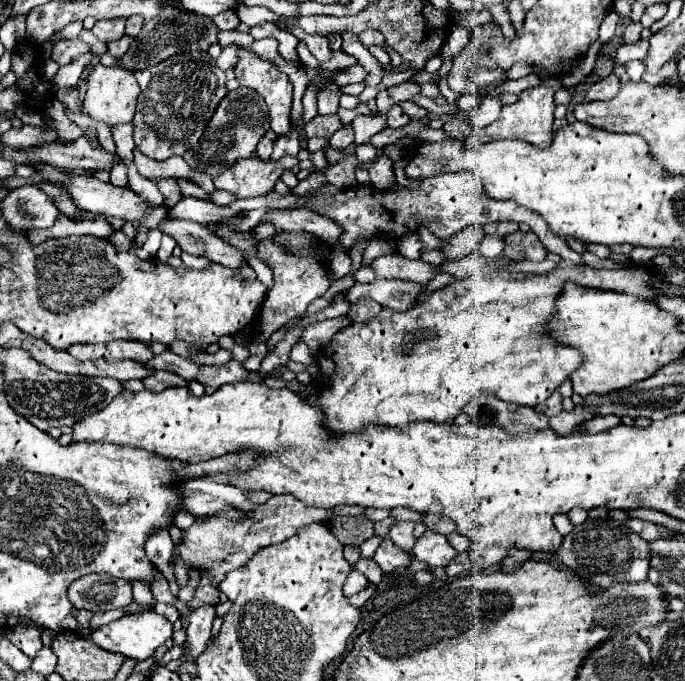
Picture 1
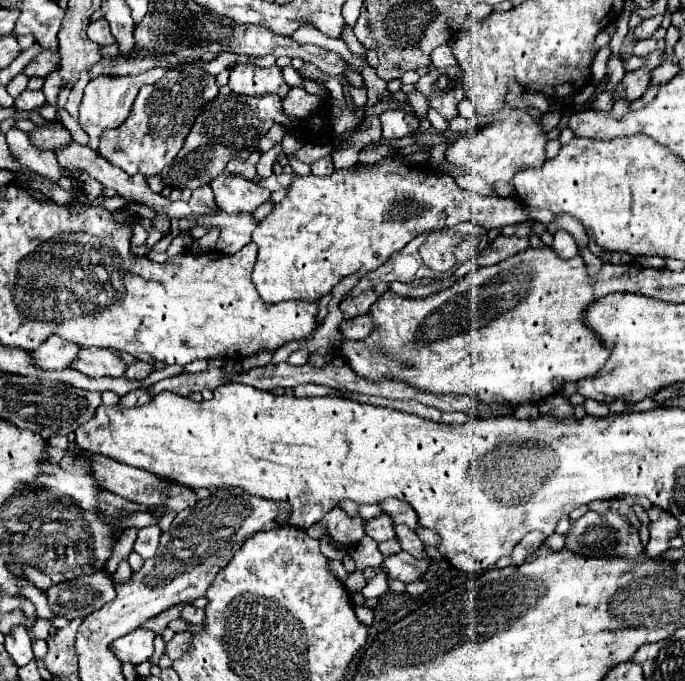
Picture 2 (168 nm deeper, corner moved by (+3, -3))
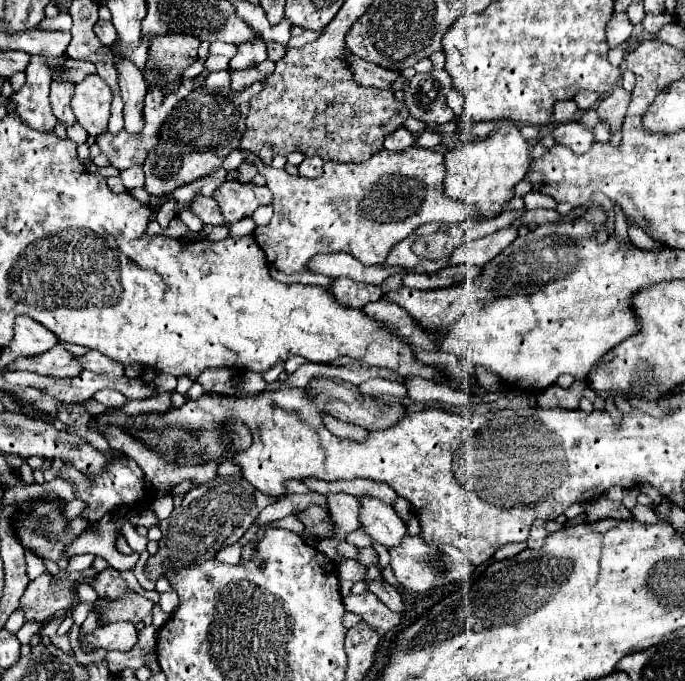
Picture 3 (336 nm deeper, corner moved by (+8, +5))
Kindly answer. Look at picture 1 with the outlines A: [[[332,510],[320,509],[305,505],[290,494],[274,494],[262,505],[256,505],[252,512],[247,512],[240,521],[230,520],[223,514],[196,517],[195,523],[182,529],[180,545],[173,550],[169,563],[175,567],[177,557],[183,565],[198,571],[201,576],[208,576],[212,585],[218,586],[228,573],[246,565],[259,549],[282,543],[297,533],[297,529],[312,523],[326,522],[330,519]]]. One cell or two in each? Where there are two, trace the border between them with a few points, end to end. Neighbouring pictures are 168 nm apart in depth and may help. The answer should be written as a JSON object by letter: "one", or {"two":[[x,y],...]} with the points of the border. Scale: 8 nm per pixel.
{"A":"one"}

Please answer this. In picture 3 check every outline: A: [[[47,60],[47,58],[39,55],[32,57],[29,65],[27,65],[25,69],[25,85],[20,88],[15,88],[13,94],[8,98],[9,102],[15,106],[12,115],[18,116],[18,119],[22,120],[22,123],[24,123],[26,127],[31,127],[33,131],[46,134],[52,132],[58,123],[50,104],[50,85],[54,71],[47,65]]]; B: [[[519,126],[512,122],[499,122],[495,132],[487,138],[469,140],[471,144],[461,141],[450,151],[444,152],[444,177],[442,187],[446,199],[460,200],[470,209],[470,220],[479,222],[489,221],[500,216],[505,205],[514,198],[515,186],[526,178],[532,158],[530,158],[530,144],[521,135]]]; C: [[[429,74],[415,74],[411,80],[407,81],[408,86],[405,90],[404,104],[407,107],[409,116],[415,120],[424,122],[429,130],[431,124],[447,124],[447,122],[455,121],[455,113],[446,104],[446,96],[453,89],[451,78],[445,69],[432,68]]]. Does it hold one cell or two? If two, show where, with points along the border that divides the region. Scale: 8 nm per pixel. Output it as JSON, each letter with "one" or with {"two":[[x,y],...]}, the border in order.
{"A":"one","B":"one","C":"one"}

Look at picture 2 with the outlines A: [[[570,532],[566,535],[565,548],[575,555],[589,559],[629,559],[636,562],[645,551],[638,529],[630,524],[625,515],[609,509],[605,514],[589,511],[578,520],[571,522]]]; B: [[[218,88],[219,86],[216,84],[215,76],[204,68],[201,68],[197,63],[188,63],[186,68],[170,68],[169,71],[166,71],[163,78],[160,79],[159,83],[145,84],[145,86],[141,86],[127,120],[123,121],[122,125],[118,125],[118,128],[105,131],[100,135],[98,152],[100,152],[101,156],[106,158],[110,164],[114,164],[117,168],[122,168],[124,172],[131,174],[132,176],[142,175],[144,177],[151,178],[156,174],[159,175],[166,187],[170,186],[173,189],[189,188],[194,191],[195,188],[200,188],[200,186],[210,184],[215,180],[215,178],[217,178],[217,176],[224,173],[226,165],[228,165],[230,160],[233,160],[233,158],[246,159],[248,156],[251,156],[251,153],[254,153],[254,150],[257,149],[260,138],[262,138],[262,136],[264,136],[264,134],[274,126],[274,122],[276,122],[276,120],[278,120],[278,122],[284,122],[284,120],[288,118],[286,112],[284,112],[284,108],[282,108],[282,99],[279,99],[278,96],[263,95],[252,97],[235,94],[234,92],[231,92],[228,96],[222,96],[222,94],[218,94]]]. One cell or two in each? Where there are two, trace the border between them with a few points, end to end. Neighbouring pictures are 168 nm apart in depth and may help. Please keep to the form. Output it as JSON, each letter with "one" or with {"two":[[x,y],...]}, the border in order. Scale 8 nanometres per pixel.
{"A":"one","B":{"two":[[218,95],[199,112],[189,129],[189,133],[185,137],[180,151],[158,174]]}}

